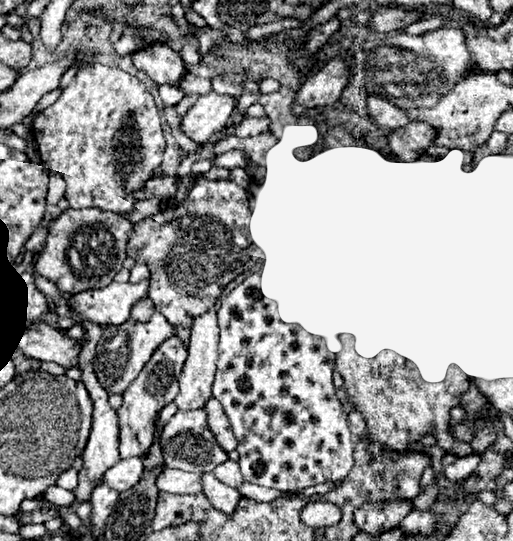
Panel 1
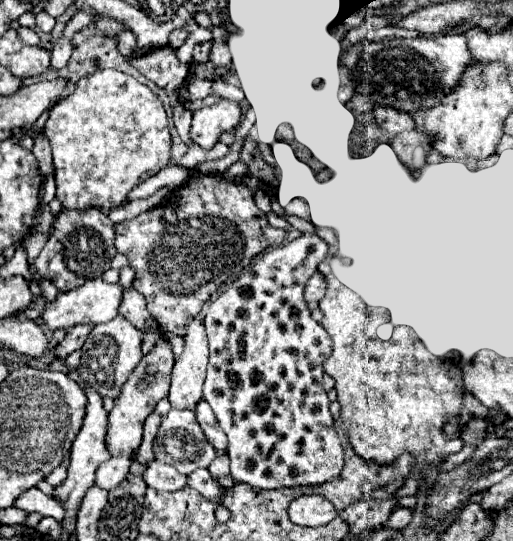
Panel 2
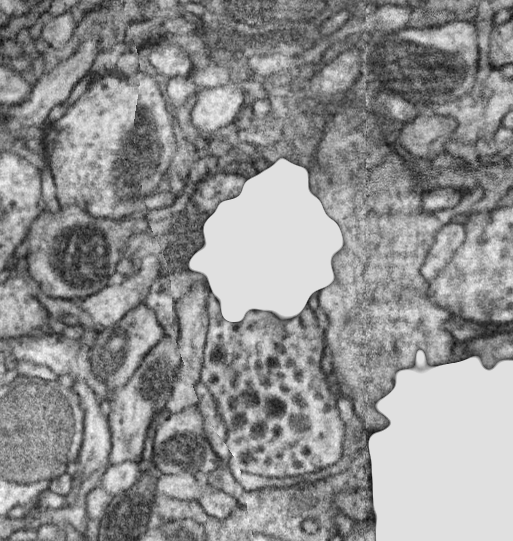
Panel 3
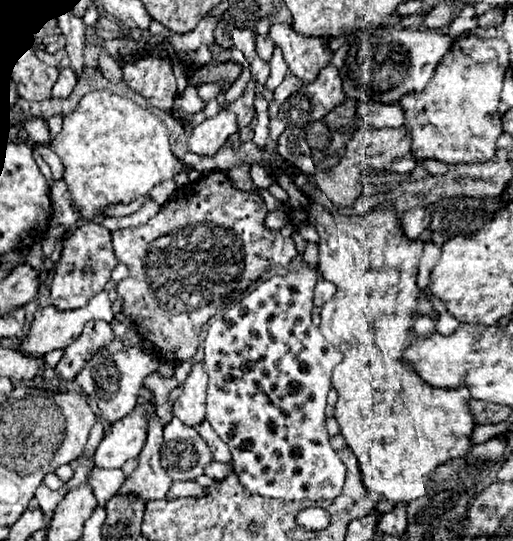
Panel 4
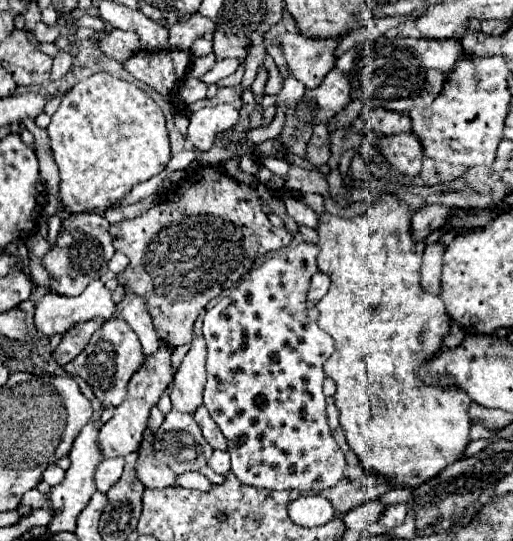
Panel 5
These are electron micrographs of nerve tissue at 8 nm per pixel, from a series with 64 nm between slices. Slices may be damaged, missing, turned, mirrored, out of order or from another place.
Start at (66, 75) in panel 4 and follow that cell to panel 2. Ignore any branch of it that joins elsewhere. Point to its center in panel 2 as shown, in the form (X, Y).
(62, 52)

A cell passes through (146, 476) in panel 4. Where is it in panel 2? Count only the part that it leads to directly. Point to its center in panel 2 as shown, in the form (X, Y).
(158, 476)

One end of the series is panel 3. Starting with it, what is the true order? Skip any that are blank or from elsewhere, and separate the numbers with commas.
3, 1, 2, 5, 4

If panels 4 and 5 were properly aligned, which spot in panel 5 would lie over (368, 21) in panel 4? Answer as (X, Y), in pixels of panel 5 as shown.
(371, 29)

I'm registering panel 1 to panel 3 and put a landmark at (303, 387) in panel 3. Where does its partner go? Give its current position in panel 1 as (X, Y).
(315, 399)

